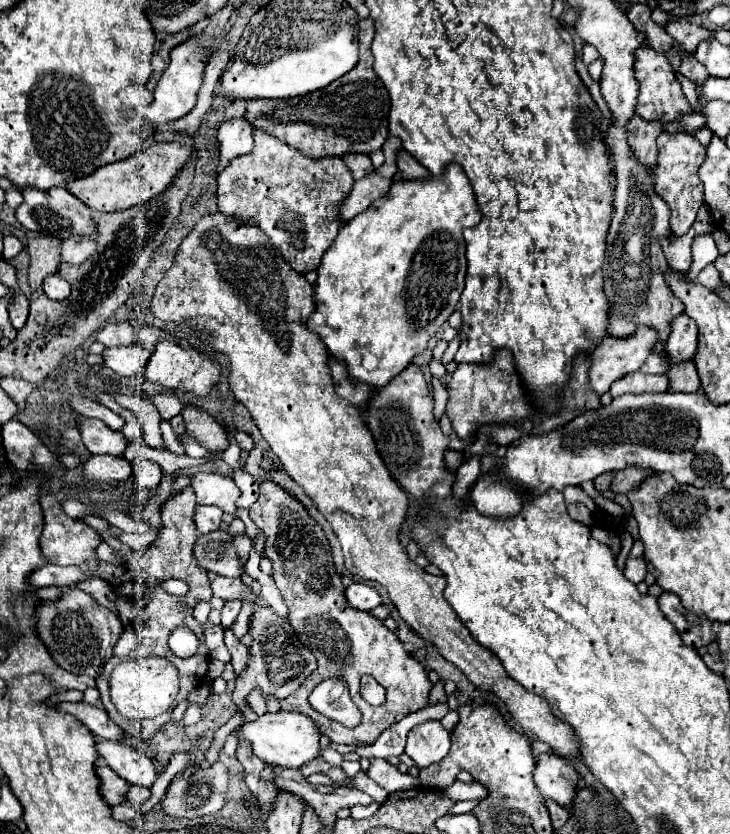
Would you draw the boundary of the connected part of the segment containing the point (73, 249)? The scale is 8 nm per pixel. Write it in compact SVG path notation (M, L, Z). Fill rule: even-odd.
M72 236L62 242L62 262L64 264L82 264L92 252L96 250L96 240L94 238L82 238L82 236Z

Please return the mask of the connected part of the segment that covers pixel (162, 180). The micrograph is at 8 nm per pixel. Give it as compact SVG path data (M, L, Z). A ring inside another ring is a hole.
M154 142L136 156L130 156L128 160L120 160L116 164L98 168L92 176L86 176L84 180L74 180L72 184L68 184L68 190L72 190L72 194L80 198L84 204L88 204L92 210L98 212L124 210L142 204L170 188L176 174L184 168L184 164L192 158L194 152L196 152L194 146L184 146L178 142Z

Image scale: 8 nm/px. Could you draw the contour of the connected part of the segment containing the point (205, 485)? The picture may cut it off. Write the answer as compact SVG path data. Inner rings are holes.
M198 472L192 476L190 488L196 494L198 504L212 504L224 512L236 514L236 500L240 498L240 488L234 484L232 478L212 474L212 472Z

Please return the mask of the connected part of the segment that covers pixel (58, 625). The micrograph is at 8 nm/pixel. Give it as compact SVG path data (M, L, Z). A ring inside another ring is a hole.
M64 588L60 598L44 600L36 606L36 636L44 642L56 664L72 674L98 676L102 666L112 658L112 648L120 638L124 626L118 614L100 606L88 592L78 588Z

